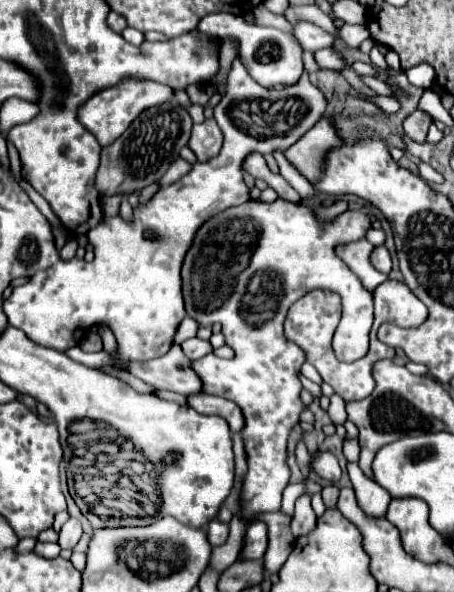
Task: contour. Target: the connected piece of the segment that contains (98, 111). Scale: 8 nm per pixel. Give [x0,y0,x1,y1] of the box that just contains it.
[78,79,174,147]

